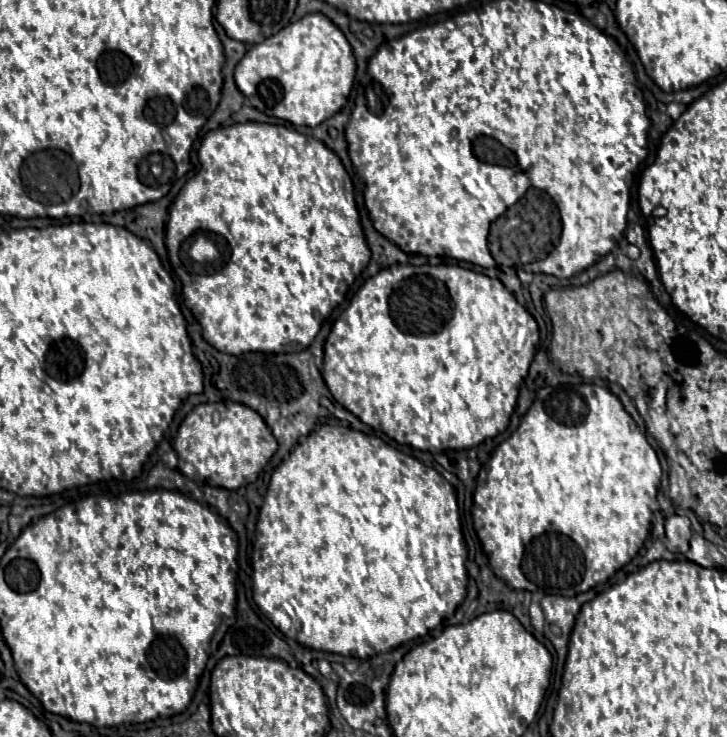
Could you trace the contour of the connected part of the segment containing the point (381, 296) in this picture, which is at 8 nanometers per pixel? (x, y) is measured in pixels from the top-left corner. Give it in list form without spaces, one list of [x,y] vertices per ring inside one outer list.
[[[391,265],[381,269],[375,277],[369,277],[359,291],[353,295],[349,307],[341,313],[333,325],[324,346],[324,363],[321,369],[323,379],[331,395],[365,425],[379,429],[401,445],[411,445],[421,451],[445,451],[445,449],[469,449],[483,443],[489,437],[505,431],[509,417],[515,409],[519,385],[525,369],[529,369],[539,343],[539,329],[535,319],[517,303],[517,299],[503,287],[499,279],[491,279],[483,273],[463,269],[459,265]]]

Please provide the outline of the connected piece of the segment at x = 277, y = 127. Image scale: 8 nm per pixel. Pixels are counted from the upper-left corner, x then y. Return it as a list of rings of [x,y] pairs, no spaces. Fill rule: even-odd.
[[[235,123],[229,127],[219,127],[209,131],[199,147],[199,163],[201,169],[183,185],[179,191],[175,203],[169,209],[169,219],[167,219],[167,235],[165,235],[165,245],[169,251],[169,261],[175,271],[175,275],[181,281],[181,295],[189,311],[195,315],[199,325],[203,327],[203,337],[209,345],[223,353],[239,355],[239,353],[249,353],[249,351],[261,351],[261,353],[291,353],[291,351],[301,351],[311,345],[313,337],[321,329],[321,323],[329,317],[329,313],[343,301],[349,285],[355,281],[355,277],[369,265],[371,251],[367,247],[361,223],[359,223],[359,213],[355,207],[353,199],[353,183],[341,165],[339,157],[325,147],[319,139],[311,135],[297,133],[293,127],[283,127],[280,124],[269,123]],[[205,237],[209,239],[217,251],[219,259],[213,263],[197,263],[189,257],[189,247],[193,245],[193,239]]]

